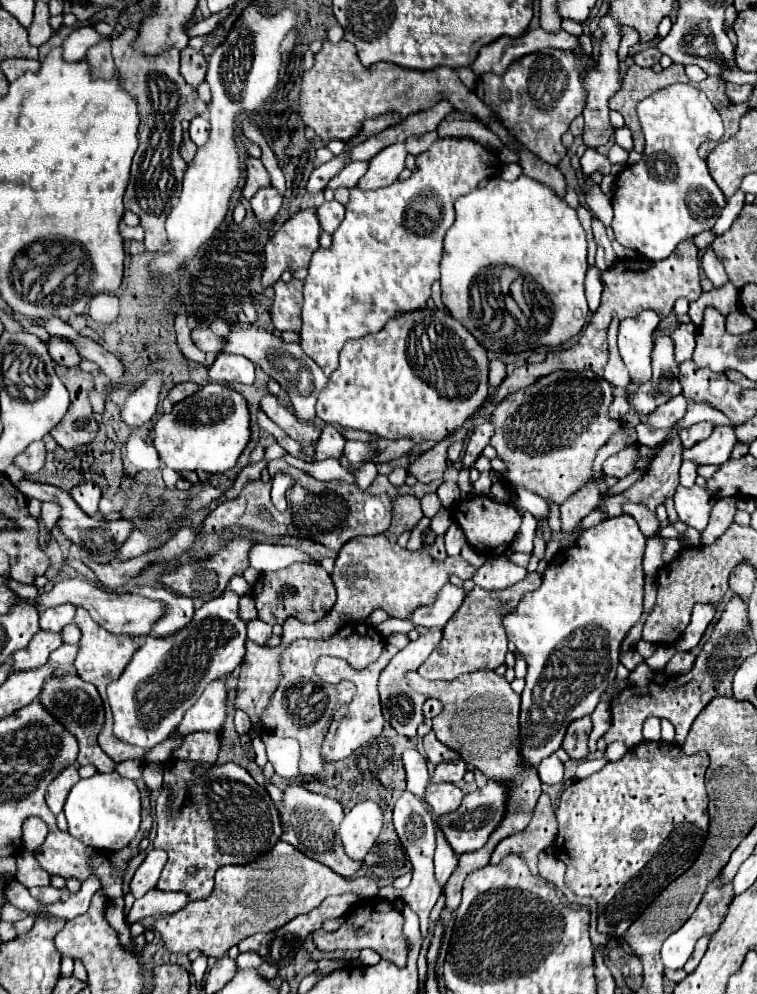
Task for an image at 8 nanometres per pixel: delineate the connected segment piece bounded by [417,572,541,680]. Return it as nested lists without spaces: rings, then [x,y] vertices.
[[[527,574],[521,582],[503,588],[503,590],[483,590],[475,586],[463,600],[461,608],[449,618],[443,628],[441,644],[431,652],[431,656],[419,666],[419,674],[427,680],[453,680],[459,674],[475,672],[481,668],[495,670],[499,664],[505,662],[507,654],[507,632],[503,628],[503,618],[519,606],[527,592],[533,592],[541,586],[539,574]]]

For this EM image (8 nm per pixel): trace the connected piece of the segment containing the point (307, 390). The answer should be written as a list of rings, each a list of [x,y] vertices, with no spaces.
[[[233,324],[231,326],[231,334],[227,336],[227,346],[225,350],[227,354],[241,354],[245,358],[249,358],[253,364],[261,366],[261,370],[271,376],[273,380],[277,380],[285,392],[289,394],[291,402],[293,402],[293,408],[295,408],[295,416],[301,420],[301,422],[315,422],[317,420],[317,412],[315,412],[315,402],[317,402],[317,396],[319,392],[327,386],[329,378],[323,374],[323,370],[303,352],[301,344],[299,342],[283,342],[279,336],[263,330],[263,328],[257,328],[257,326],[237,326]]]

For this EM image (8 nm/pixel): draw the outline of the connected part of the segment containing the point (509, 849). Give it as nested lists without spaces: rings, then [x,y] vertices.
[[[541,794],[533,820],[529,822],[529,826],[517,834],[507,836],[505,840],[501,840],[493,854],[491,854],[491,864],[497,864],[503,856],[507,854],[521,854],[525,856],[529,868],[533,870],[533,874],[537,874],[537,860],[539,854],[549,848],[555,840],[557,834],[557,818],[555,818],[555,808],[551,806],[549,794]]]

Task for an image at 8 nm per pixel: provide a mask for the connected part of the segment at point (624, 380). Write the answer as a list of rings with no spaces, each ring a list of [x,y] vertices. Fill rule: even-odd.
[[[613,320],[609,326],[609,332],[607,332],[609,334],[609,362],[605,366],[603,378],[607,382],[611,382],[611,386],[615,386],[615,388],[627,388],[631,378],[617,352],[617,326],[619,326],[619,320]]]

